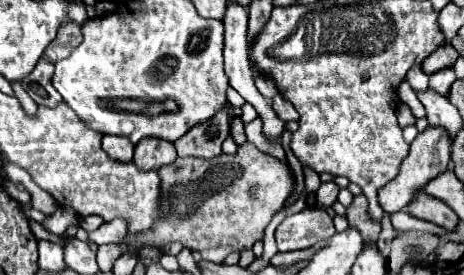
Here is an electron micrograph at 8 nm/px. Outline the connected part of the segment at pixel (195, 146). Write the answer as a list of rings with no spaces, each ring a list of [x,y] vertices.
[[[219,111],[207,127],[193,127],[179,143],[175,143],[175,149],[179,157],[201,157],[201,159],[215,159],[219,157],[221,145],[229,135],[229,119],[227,111]]]

